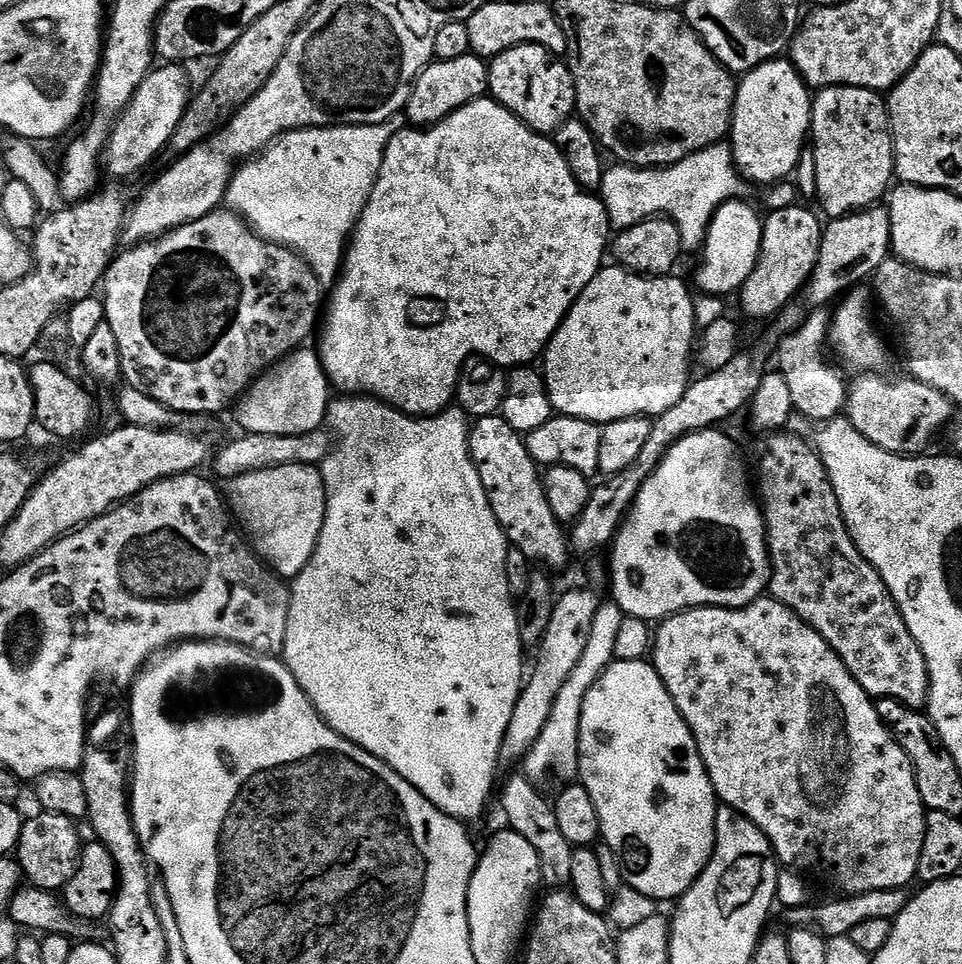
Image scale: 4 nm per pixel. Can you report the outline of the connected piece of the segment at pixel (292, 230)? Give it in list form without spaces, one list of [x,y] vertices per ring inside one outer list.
[[[398,115],[385,124],[338,124],[285,132],[260,155],[243,161],[232,173],[232,183],[228,186],[226,197],[227,207],[239,214],[257,236],[270,244],[291,248],[312,267],[321,285],[331,285],[339,277],[346,245],[382,170],[386,146],[405,124],[405,117]]]

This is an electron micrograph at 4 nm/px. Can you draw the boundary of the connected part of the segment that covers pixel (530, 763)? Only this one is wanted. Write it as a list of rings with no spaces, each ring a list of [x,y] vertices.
[[[604,602],[598,611],[595,612],[594,622],[591,626],[590,637],[586,642],[586,649],[582,654],[578,666],[574,668],[566,684],[562,686],[550,712],[550,718],[543,727],[543,732],[539,734],[535,746],[528,752],[522,762],[523,773],[533,782],[556,774],[572,780],[579,773],[579,750],[578,738],[580,737],[582,702],[592,688],[594,682],[604,673],[605,669],[613,663],[615,656],[614,645],[615,635],[618,634],[619,627],[622,626],[625,615],[620,607],[614,602]]]

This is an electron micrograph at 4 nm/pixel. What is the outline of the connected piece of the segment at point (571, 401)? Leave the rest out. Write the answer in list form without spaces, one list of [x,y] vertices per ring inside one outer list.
[[[619,266],[601,267],[593,280],[588,283],[586,290],[582,290],[582,294],[574,302],[574,306],[568,311],[560,328],[552,336],[552,341],[548,343],[547,348],[542,353],[542,361],[544,360],[544,368],[542,367],[542,375],[544,377],[544,385],[550,394],[550,402],[553,409],[561,416],[573,416],[574,418],[582,418],[589,420],[601,426],[614,422],[618,418],[634,418],[635,416],[646,416],[655,418],[662,415],[666,410],[670,410],[670,406],[683,398],[686,394],[690,383],[690,375],[688,376],[688,363],[694,360],[694,341],[698,336],[696,327],[696,319],[694,318],[694,299],[693,293],[688,293],[688,288],[680,280],[675,280],[675,275],[667,276],[638,276],[634,272],[629,272],[627,268]]]

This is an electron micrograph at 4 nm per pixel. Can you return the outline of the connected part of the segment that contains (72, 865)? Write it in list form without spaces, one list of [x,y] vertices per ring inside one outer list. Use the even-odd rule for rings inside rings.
[[[41,811],[40,816],[25,819],[22,838],[18,849],[18,863],[23,876],[31,887],[45,888],[55,893],[63,889],[76,872],[76,865],[82,851],[82,839],[76,833],[77,821],[62,814]]]

